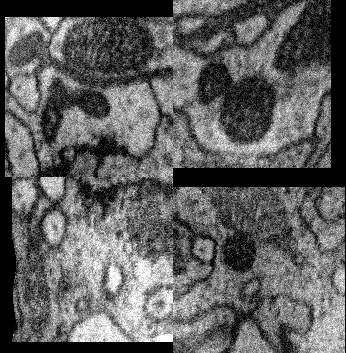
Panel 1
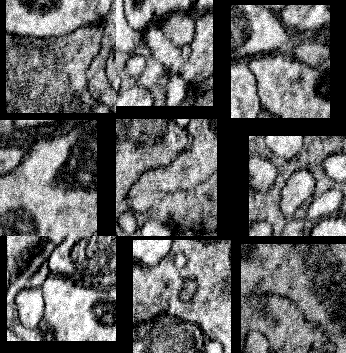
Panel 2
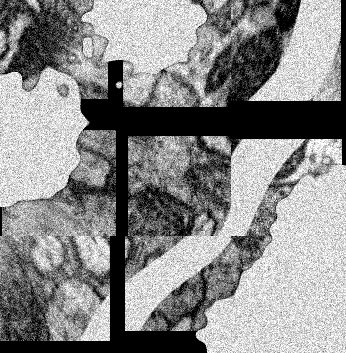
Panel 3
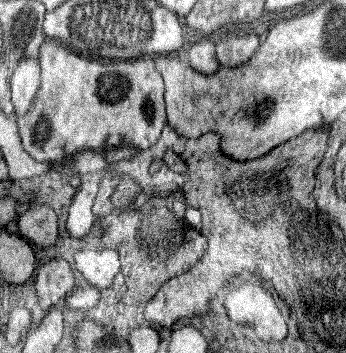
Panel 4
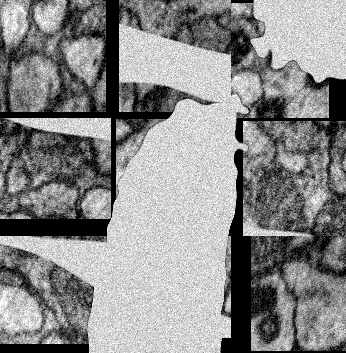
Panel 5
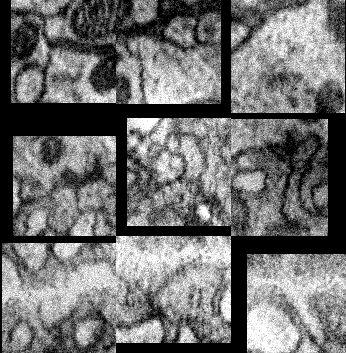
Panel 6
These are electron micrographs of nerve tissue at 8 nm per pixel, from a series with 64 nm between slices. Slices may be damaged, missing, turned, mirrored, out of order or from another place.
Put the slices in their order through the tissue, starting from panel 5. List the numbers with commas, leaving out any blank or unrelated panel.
5, 6, 4, 2, 1, 3

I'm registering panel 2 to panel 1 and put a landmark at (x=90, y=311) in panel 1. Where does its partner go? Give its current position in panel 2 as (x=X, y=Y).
(x=329, y=214)

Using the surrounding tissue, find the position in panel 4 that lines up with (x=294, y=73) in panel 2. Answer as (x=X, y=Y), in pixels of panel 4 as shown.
(x=194, y=82)

